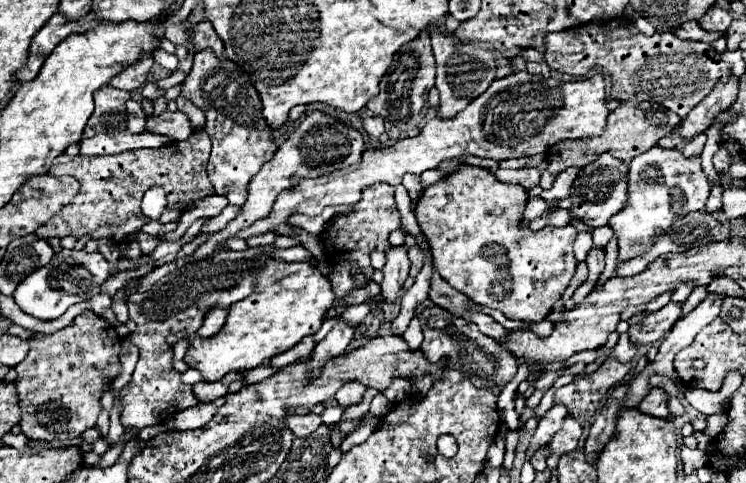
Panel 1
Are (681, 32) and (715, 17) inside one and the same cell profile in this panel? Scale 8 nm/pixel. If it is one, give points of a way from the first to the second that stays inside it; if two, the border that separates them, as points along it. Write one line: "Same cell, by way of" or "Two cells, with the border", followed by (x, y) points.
Two cells, with the border (698, 20), (699, 25), (703, 27), (704, 30), (724, 32)

